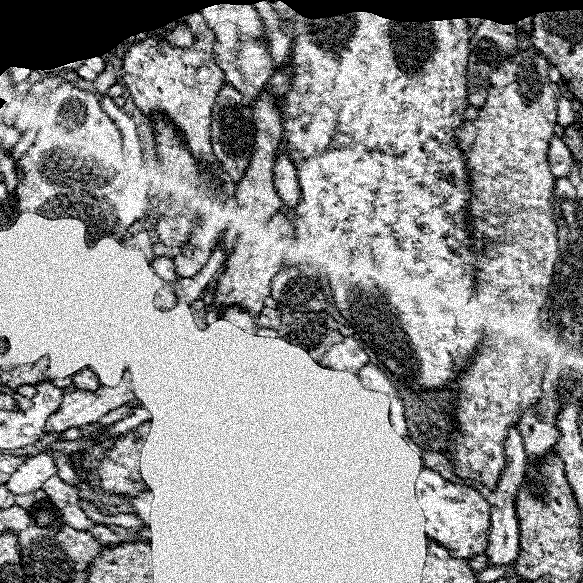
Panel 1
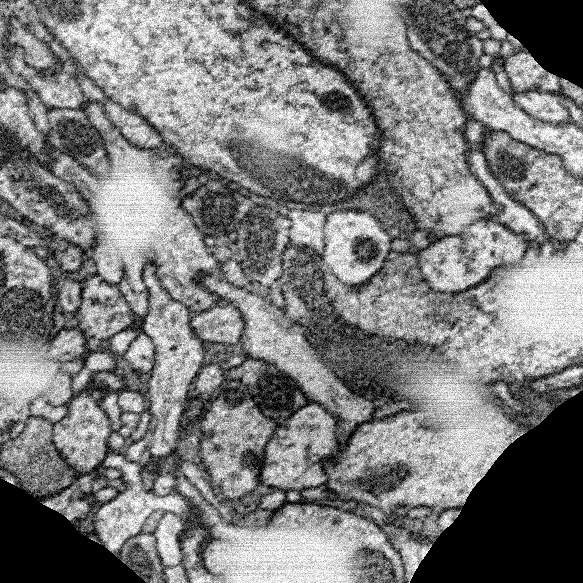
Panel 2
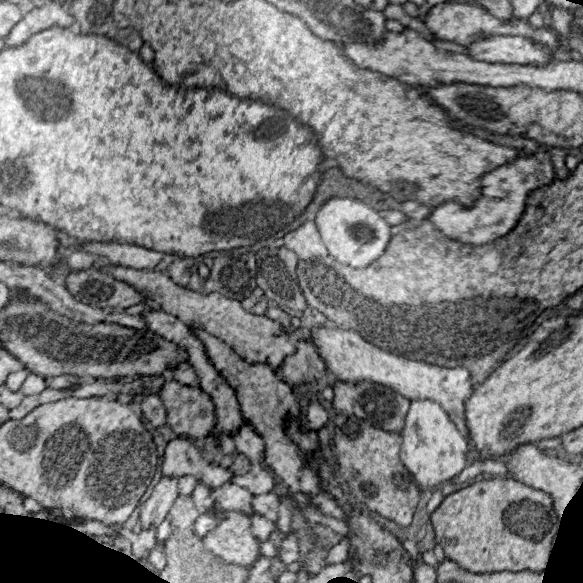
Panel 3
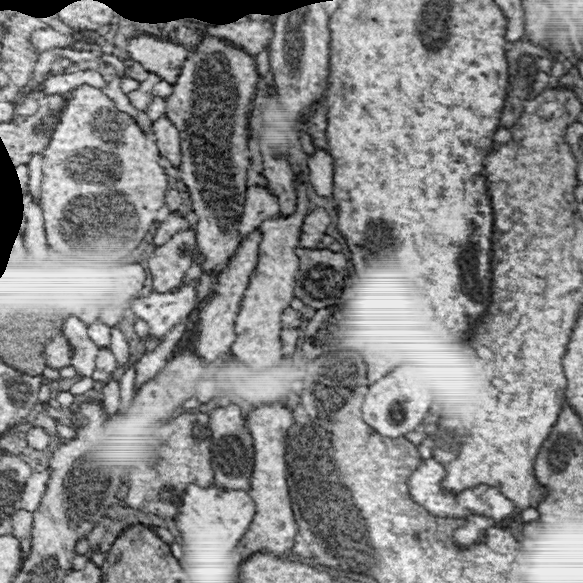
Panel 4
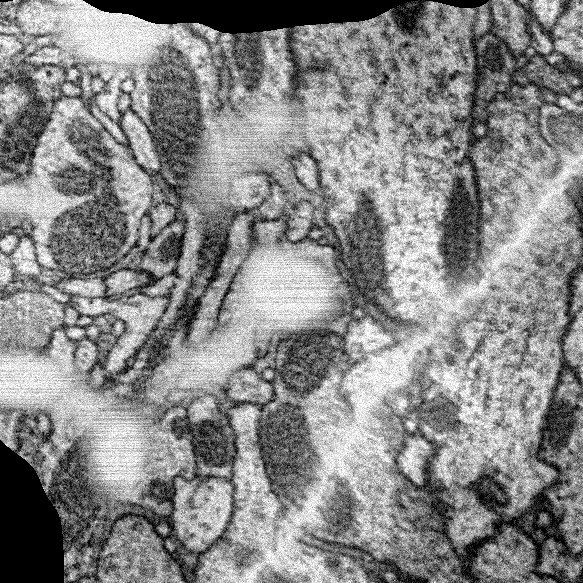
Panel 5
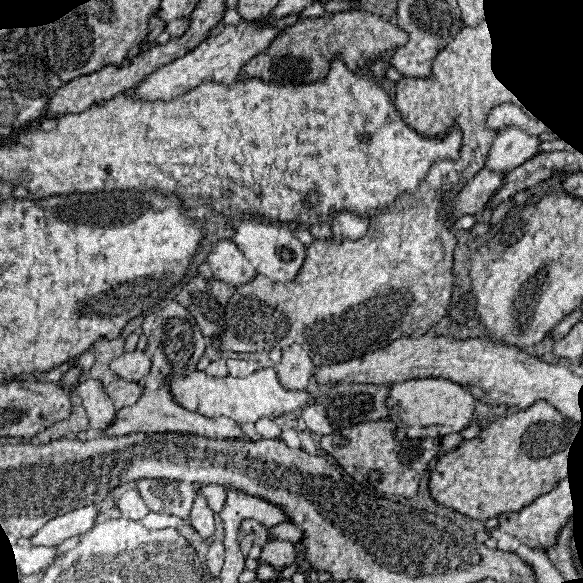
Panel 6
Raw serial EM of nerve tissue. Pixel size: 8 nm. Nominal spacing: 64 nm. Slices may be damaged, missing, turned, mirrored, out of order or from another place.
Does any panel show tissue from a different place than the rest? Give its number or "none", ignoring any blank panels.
none

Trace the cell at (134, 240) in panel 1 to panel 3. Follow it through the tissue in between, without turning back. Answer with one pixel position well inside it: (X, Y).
(151, 405)

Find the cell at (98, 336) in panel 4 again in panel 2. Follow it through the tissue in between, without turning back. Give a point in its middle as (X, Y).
(110, 403)

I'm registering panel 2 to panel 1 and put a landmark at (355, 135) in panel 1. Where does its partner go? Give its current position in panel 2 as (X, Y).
(159, 58)

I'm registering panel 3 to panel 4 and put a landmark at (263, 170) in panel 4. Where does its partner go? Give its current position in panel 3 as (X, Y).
(121, 306)

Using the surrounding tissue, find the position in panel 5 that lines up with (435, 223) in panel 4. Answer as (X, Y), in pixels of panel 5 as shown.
(421, 217)

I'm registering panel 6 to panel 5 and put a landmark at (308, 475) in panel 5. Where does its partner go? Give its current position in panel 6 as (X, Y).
(371, 315)

